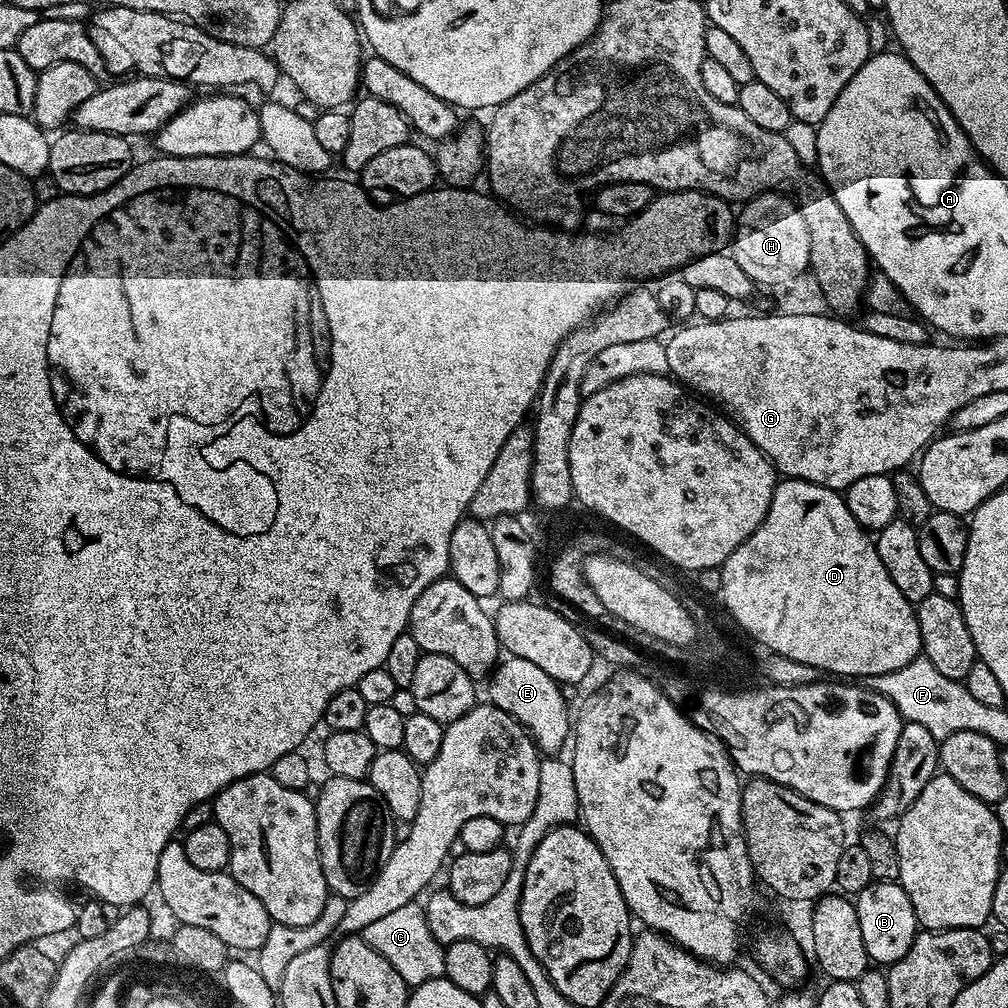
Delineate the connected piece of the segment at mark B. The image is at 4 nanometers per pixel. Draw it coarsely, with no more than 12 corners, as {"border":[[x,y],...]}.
{"border":[[876,880],[854,896],[873,965],[910,950],[918,925],[899,882]]}

